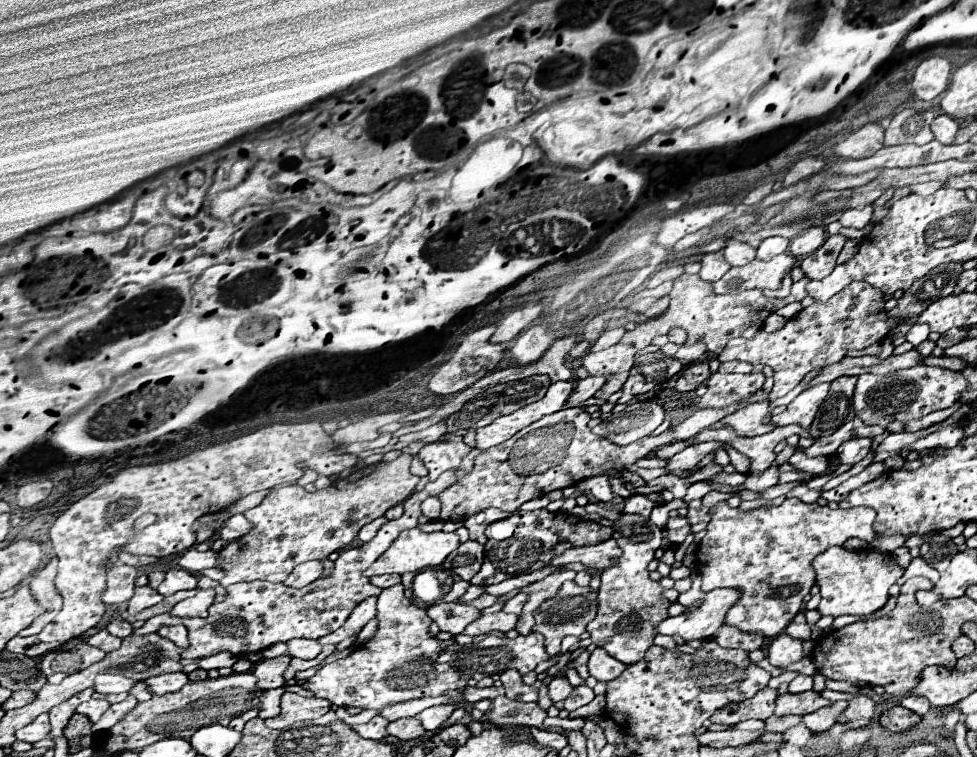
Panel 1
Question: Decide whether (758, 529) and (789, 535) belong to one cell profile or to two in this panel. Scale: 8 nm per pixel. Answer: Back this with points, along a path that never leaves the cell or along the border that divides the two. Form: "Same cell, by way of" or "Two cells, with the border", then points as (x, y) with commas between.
Same cell, by way of (773, 532)

